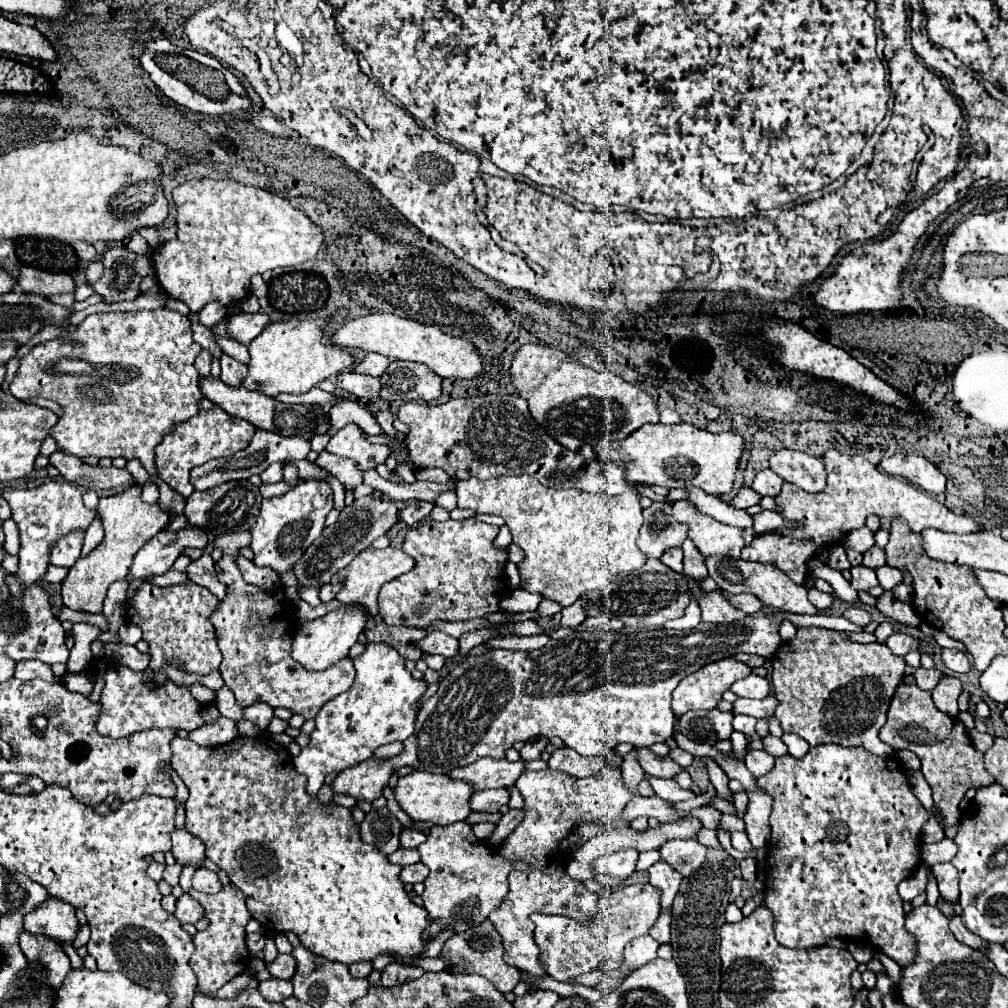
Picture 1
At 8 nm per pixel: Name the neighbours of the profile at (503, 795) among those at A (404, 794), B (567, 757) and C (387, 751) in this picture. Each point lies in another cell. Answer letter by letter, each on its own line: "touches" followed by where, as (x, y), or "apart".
A: touches (469, 800)
B: apart
C: apart

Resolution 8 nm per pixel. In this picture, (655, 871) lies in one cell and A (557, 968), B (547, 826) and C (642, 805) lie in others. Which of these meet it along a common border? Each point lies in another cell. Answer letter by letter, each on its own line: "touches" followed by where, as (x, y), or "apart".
A: touches (660, 894)
B: apart
C: apart

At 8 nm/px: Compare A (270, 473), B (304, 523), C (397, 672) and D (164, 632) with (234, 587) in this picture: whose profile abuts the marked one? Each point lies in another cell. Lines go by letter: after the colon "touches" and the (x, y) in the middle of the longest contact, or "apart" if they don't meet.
A: apart
B: touches (251, 538)
C: touches (340, 693)
D: touches (215, 638)

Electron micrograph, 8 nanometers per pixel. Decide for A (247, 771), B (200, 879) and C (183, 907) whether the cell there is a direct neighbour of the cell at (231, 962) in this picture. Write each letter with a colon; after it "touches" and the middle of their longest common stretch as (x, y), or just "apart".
A: touches (244, 898)
B: touches (206, 893)
C: touches (198, 902)

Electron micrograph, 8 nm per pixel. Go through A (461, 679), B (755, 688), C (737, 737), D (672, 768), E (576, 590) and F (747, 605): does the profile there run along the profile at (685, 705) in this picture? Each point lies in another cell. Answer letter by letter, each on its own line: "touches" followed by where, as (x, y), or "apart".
A: touches (688, 675)
B: touches (739, 680)
C: apart
D: apart
E: apart
F: apart

